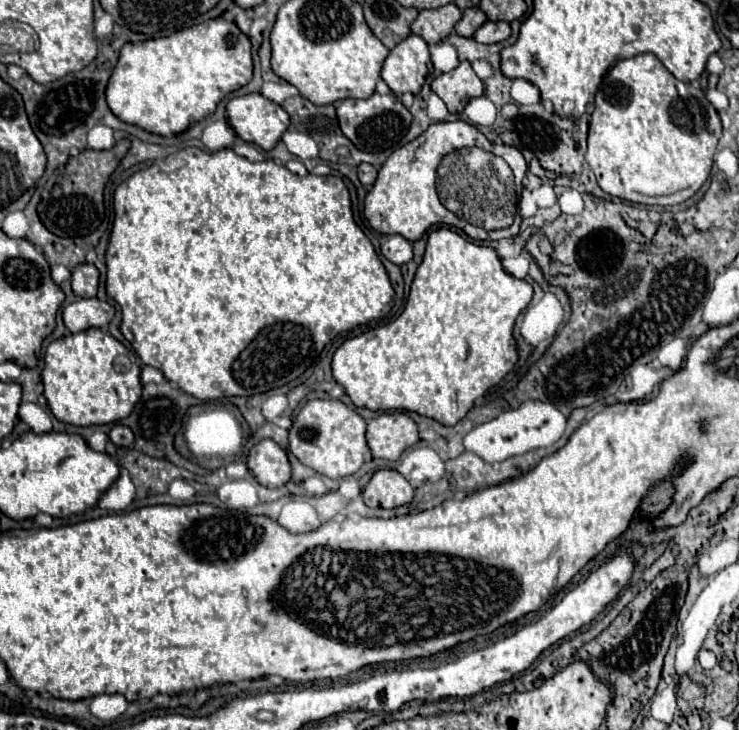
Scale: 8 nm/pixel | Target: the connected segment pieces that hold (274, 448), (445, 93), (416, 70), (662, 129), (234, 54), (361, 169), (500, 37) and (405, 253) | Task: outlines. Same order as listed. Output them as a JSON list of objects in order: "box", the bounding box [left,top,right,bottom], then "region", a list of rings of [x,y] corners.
[{"box":[246,439,290,489],"region":[[[272,439],[256,443],[248,453],[246,465],[256,481],[268,489],[282,487],[290,479],[288,455]]]},{"box":[430,61,484,113],"region":[[[462,61],[456,69],[438,75],[430,87],[446,103],[450,113],[462,113],[470,99],[484,93],[484,83],[472,71],[468,61]]]},{"box":[382,35,430,95],"region":[[[410,35],[388,53],[382,67],[382,79],[396,95],[416,95],[426,81],[428,65],[430,53],[426,41],[418,35]]]},{"box":[586,53,722,205],"region":[[[644,53],[644,55],[636,55],[636,57],[628,57],[628,59],[620,59],[604,77],[600,91],[596,93],[596,109],[592,113],[588,130],[588,151],[586,151],[586,161],[590,165],[590,169],[594,171],[598,185],[602,191],[632,201],[632,203],[642,203],[642,205],[677,205],[690,199],[704,185],[704,181],[710,177],[710,169],[712,169],[712,157],[714,151],[718,147],[718,139],[722,135],[722,123],[718,117],[718,111],[712,107],[712,103],[706,99],[704,91],[694,91],[692,87],[680,85],[674,75],[658,61],[656,55],[652,53]]]},{"box":[106,17,252,137],"region":[[[218,17],[218,19],[210,19],[210,21],[184,28],[182,31],[176,31],[168,37],[126,43],[110,75],[110,83],[106,87],[106,103],[110,111],[124,123],[138,125],[144,131],[168,137],[168,135],[186,131],[192,121],[198,123],[210,113],[214,113],[220,99],[244,87],[250,79],[252,79],[250,39],[234,23],[228,23],[222,17]]]},{"box":[358,163,378,187],"region":[[[360,163],[360,165],[358,165],[358,179],[360,179],[360,183],[362,183],[364,187],[370,187],[370,185],[374,183],[376,173],[378,173],[378,171],[376,171],[372,165],[368,165],[368,163]]]},{"box":[474,21,510,43],"region":[[[486,21],[476,33],[474,39],[478,43],[498,43],[510,37],[510,25],[506,21]]]},{"box":[380,235,412,265],"region":[[[390,235],[386,243],[382,243],[380,251],[386,259],[390,259],[396,265],[408,263],[412,259],[412,243],[406,241],[402,235]]]}]

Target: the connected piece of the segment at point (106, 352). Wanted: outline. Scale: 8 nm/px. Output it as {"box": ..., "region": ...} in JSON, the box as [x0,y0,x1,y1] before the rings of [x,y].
{"box":[42,329,142,427],"region":[[[100,329],[72,333],[48,345],[42,383],[44,397],[56,419],[72,425],[90,427],[116,423],[130,415],[142,393],[140,365],[132,363],[128,371],[120,373],[114,369],[116,355],[130,355],[134,359],[130,349],[126,349],[118,339]]]}

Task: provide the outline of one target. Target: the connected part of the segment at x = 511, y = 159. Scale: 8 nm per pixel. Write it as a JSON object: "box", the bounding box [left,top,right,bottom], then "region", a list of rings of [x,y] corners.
{"box":[488,143,528,195],"region":[[[492,143],[488,149],[490,149],[490,151],[494,151],[494,155],[498,155],[498,157],[506,159],[506,163],[510,165],[510,169],[514,171],[516,193],[517,195],[520,195],[524,187],[524,175],[526,175],[528,171],[528,165],[526,165],[526,161],[524,161],[522,153],[520,153],[520,151],[516,151],[514,147],[510,147],[510,145],[494,145],[494,143]]]}

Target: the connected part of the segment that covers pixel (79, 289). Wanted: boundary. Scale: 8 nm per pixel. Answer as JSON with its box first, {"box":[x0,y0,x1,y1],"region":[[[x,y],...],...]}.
{"box":[72,263,98,297],"region":[[[82,263],[72,271],[72,291],[78,297],[96,297],[98,291],[98,269]]]}

